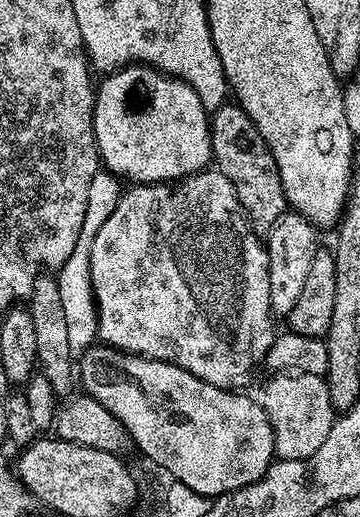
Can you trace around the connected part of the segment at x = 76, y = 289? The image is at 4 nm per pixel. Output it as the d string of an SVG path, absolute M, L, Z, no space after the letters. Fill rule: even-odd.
M107 170L96 172L94 178L91 179L89 193L87 194L82 234L79 235L74 252L58 270L56 276L59 282L63 310L65 311L70 352L74 358L82 356L93 345L99 333L95 296L92 293L92 279L89 276L89 248L102 224L114 212L114 207L120 201L121 195L122 186L117 177Z

